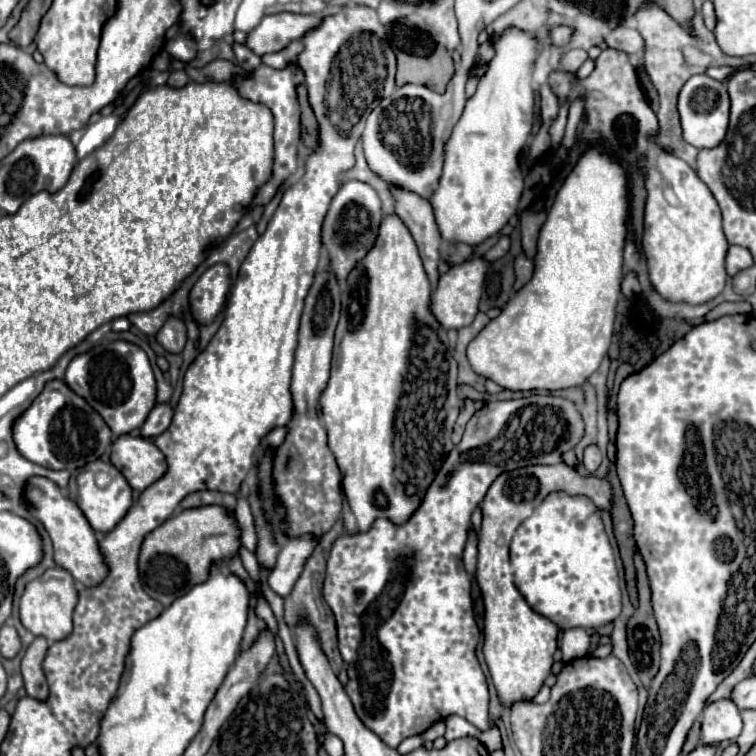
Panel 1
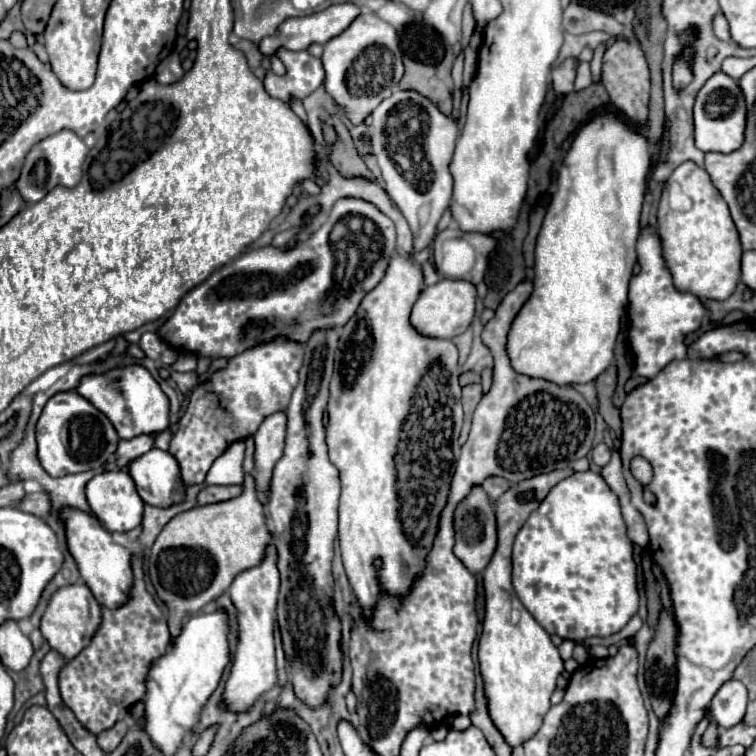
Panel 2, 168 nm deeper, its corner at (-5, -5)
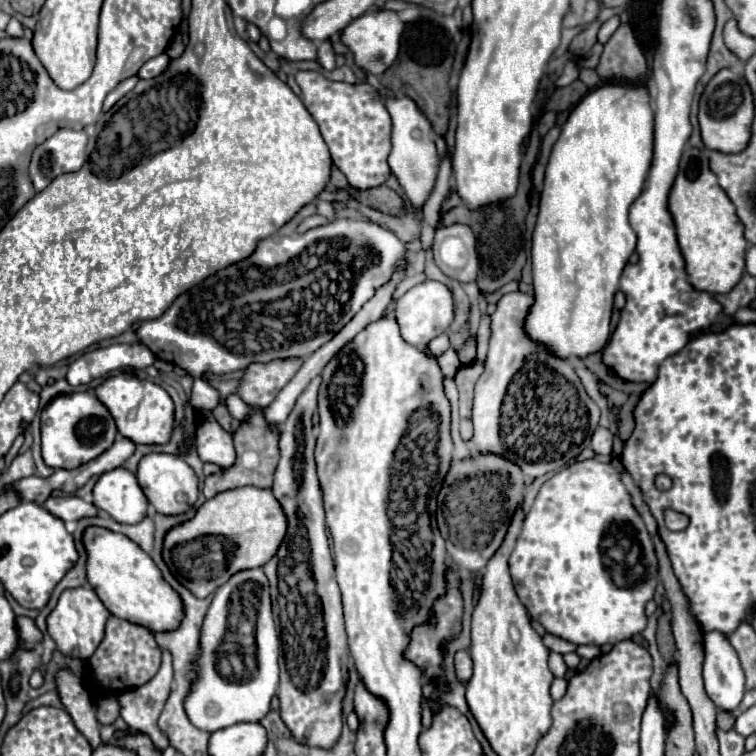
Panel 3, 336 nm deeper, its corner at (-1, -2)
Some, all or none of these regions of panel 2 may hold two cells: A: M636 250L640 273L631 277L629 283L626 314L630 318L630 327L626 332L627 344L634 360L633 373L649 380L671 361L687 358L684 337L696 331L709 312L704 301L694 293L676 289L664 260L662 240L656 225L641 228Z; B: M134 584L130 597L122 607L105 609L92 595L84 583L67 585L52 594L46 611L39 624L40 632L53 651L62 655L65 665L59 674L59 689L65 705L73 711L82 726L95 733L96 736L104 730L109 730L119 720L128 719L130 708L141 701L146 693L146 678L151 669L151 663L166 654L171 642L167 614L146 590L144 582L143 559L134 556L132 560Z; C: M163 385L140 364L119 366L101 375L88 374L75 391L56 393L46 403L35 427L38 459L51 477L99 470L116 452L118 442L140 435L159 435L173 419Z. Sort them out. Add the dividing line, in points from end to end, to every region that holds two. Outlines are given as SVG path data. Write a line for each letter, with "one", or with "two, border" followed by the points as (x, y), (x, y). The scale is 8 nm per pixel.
A: one
B: two, border (103, 608), (101, 610), (99, 627), (87, 645), (74, 658), (65, 662)
C: two, border (75, 391), (87, 398), (109, 420), (121, 439)

